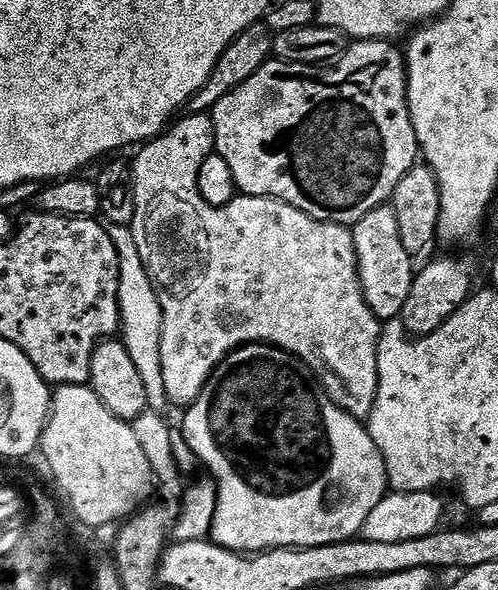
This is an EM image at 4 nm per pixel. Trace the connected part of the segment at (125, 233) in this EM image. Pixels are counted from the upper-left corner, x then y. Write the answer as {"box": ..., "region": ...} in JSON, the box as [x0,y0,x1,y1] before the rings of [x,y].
{"box":[107,226,167,408],"region":[[[108,226],[107,232],[113,241],[116,253],[119,255],[121,342],[127,348],[129,357],[133,359],[137,373],[141,375],[148,404],[152,408],[164,406],[167,394],[165,393],[165,381],[161,377],[161,325],[163,324],[161,305],[157,301],[155,287],[145,273],[141,253],[137,253],[137,245],[130,227]]]}

